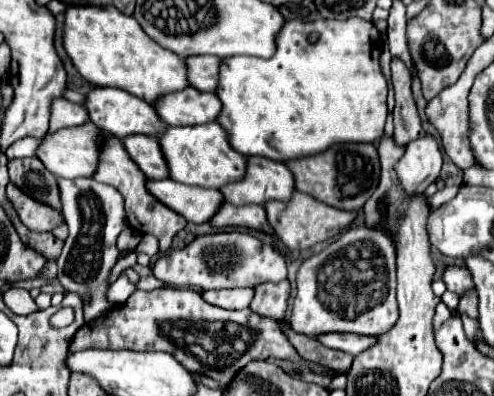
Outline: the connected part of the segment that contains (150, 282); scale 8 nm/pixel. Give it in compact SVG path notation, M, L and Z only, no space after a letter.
M145 275L141 277L137 283L135 283L137 289L145 289L145 291L151 291L151 289L159 289L159 287L165 287L165 283L161 283L159 279L155 279L153 275Z

